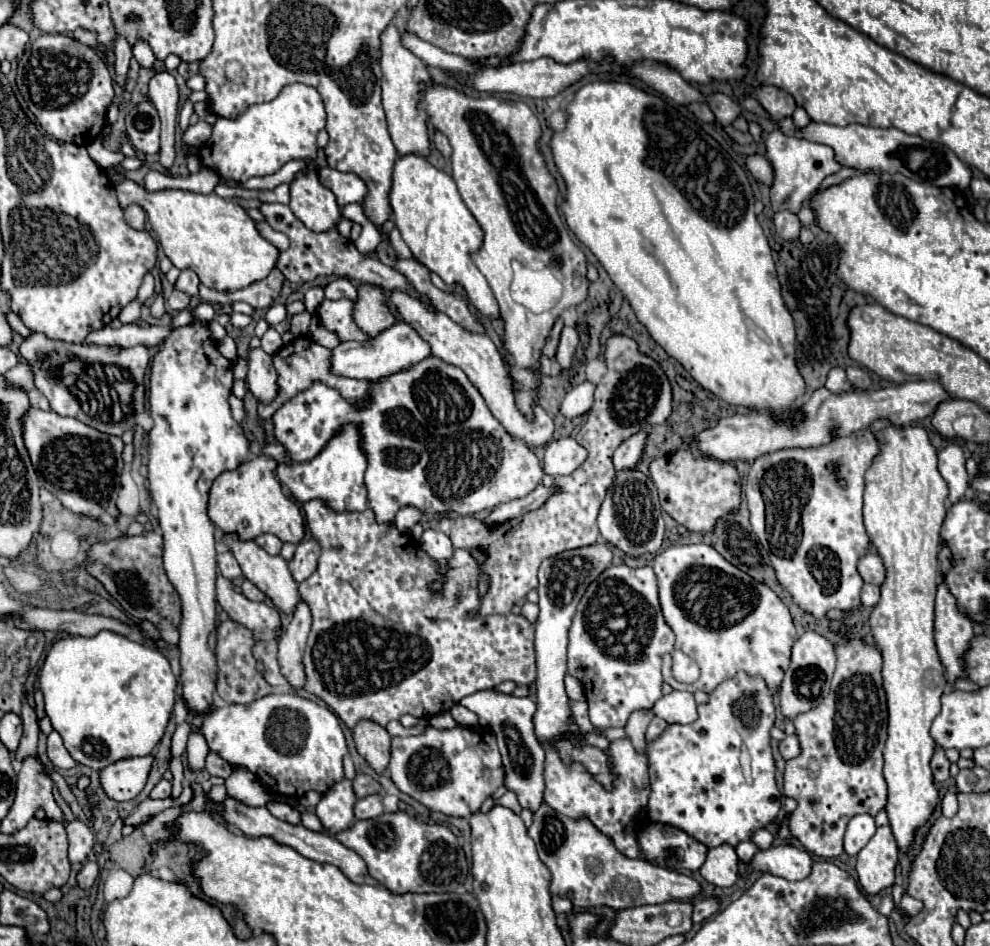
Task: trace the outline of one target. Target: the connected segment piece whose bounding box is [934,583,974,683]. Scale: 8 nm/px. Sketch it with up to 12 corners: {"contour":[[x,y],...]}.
{"contour":[[940,583],[934,639],[950,683],[964,677],[972,621]]}

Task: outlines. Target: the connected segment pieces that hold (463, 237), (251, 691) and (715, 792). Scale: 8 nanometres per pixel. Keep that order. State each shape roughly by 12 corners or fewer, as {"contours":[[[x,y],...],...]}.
{"contours":[[[400,155],[388,199],[414,257],[462,285],[484,317],[498,303],[470,253],[482,229],[454,179]],[[218,627],[216,695],[250,703],[272,693],[250,631]],[[758,675],[646,745],[646,815],[708,849],[780,811]]]}

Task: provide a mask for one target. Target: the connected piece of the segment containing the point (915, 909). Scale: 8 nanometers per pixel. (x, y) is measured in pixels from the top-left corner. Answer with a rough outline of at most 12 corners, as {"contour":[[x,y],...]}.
{"contour":[[902,895],[898,913],[914,917],[922,909],[922,901]]}

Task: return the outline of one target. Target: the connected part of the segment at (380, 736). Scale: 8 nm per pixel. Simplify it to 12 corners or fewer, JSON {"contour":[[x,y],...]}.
{"contour":[[370,719],[354,729],[358,753],[386,771],[390,761],[390,735]]}

